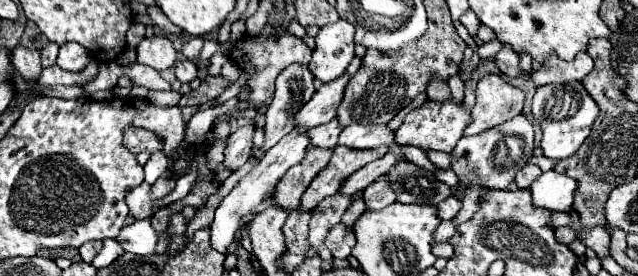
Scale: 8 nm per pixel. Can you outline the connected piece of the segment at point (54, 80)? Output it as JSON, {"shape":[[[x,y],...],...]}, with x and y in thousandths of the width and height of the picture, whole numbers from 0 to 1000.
{"shape":[[[144,221],[129,264],[100,264],[91,236],[78,236],[66,257],[60,286],[66,286],[66,308],[135,308],[150,272],[154,272],[154,228]]]}

